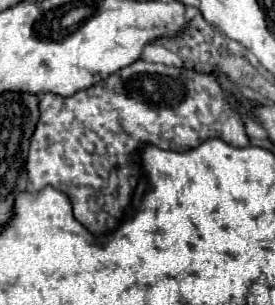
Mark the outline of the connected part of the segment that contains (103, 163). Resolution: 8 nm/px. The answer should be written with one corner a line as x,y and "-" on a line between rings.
136,61
70,97
50,93
40,95
38,107
40,119
34,135
30,137
30,151
26,159
30,189
40,191
44,185
52,185
54,189
66,193
74,205
74,217
94,235
112,231
130,205
136,179
140,175
140,167
134,161
140,147
150,143
160,149
188,151
210,137
220,137
234,147
250,145
234,99
222,93
216,75
198,73
194,69

